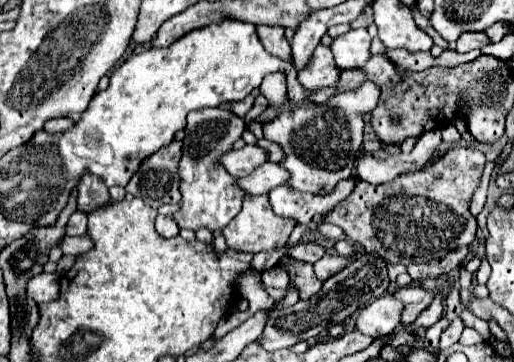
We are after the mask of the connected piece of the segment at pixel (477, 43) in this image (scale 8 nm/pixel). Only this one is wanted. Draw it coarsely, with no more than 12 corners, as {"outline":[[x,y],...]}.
{"outline":[[463,33],[457,43],[457,53],[481,49],[489,43],[485,33]]}

